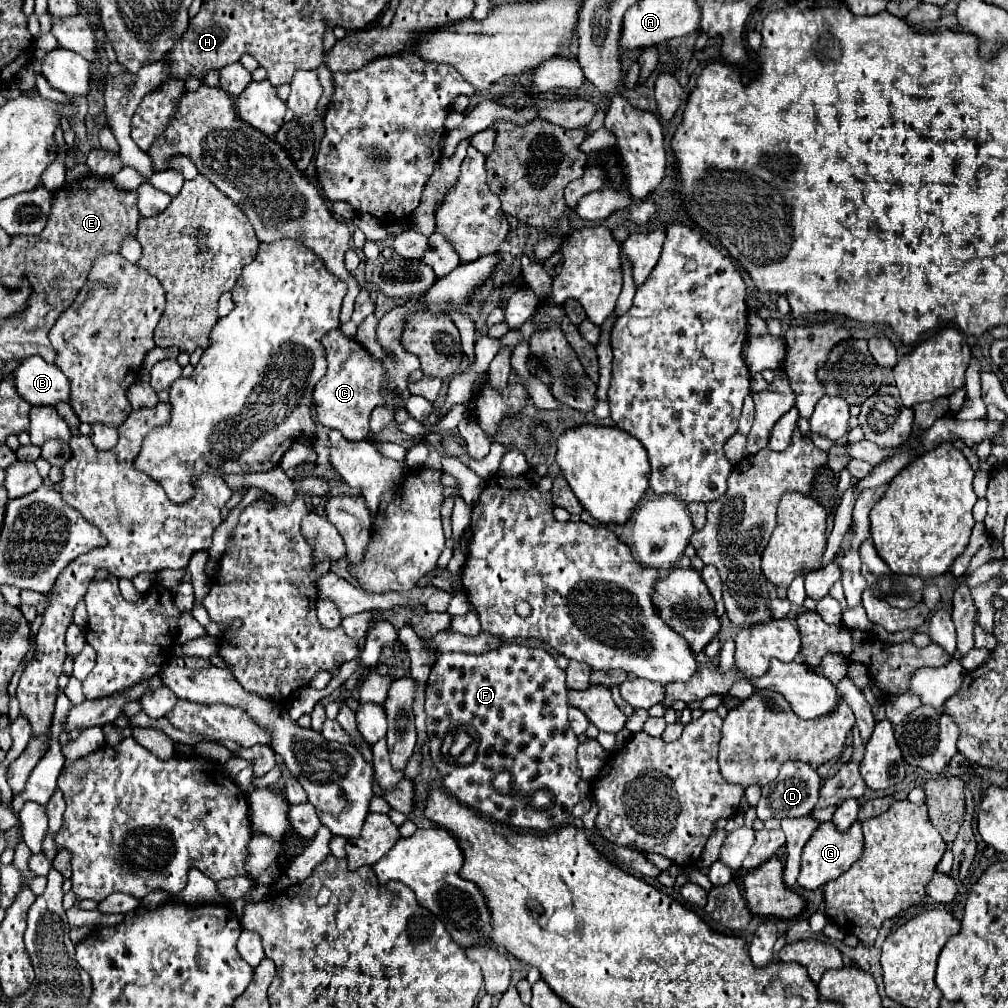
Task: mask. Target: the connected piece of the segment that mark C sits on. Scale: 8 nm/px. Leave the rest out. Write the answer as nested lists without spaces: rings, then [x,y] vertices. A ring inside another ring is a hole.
[[[340,329],[326,333],[324,349],[328,357],[328,371],[314,389],[314,407],[318,421],[330,429],[342,431],[348,441],[360,441],[368,435],[368,419],[374,407],[384,405],[380,401],[382,381],[386,381],[386,367],[374,359],[356,339],[346,337]]]

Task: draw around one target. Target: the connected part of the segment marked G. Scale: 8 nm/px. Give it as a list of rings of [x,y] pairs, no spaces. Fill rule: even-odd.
[[[826,821],[822,823],[814,835],[810,837],[810,841],[806,843],[804,851],[802,851],[802,863],[800,863],[800,873],[796,883],[804,889],[818,889],[820,885],[840,877],[844,871],[848,871],[862,855],[864,849],[864,839],[862,839],[862,825],[856,821],[846,833],[836,831],[834,823]]]

